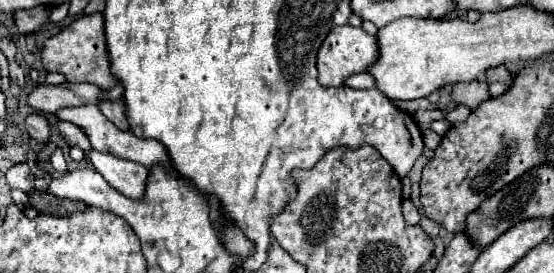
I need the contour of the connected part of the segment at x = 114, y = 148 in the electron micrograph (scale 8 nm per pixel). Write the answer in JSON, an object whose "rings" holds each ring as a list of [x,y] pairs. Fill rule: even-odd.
{"rings":[[[80,105],[80,107],[62,107],[56,111],[56,117],[60,121],[70,121],[74,125],[80,125],[80,129],[86,133],[86,137],[90,139],[92,147],[98,149],[98,151],[104,151],[104,153],[110,153],[110,155],[116,155],[116,157],[122,157],[122,159],[130,159],[130,161],[136,161],[140,165],[146,165],[146,167],[152,167],[154,163],[160,163],[160,165],[168,165],[168,155],[166,155],[166,149],[164,145],[160,145],[158,141],[152,141],[152,139],[140,139],[136,137],[134,133],[130,131],[120,131],[112,121],[108,121],[98,107],[94,105]]]}

